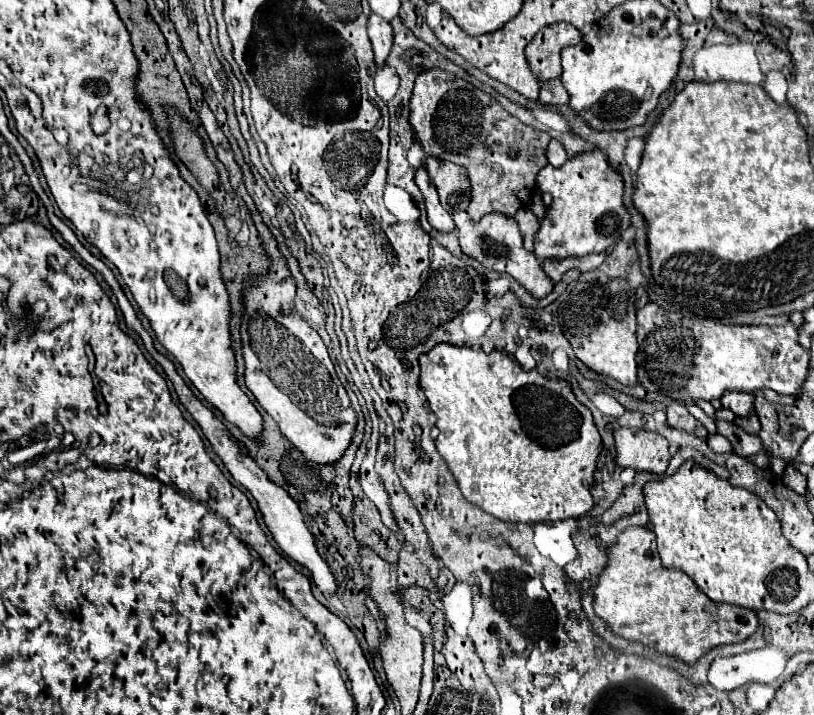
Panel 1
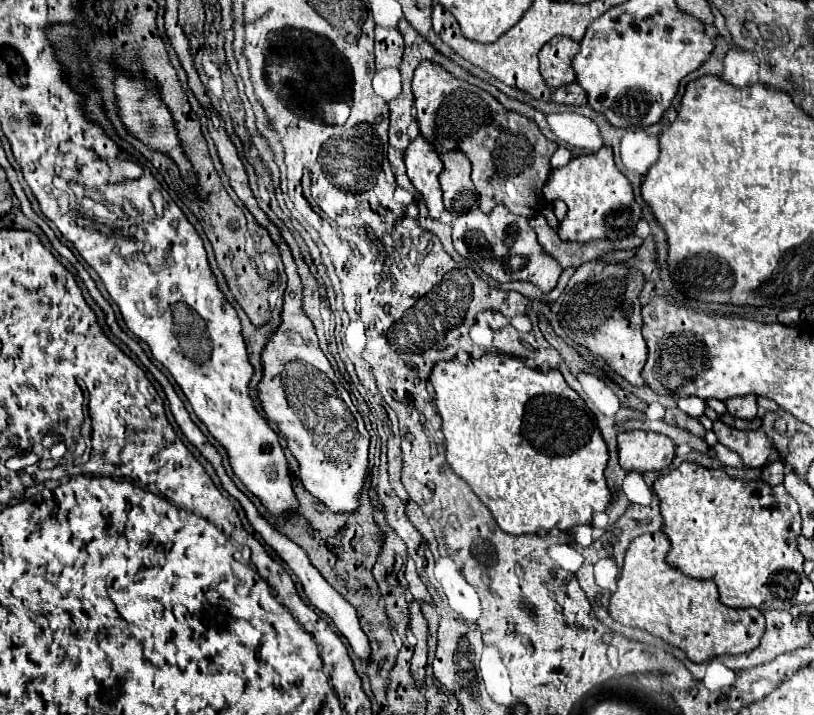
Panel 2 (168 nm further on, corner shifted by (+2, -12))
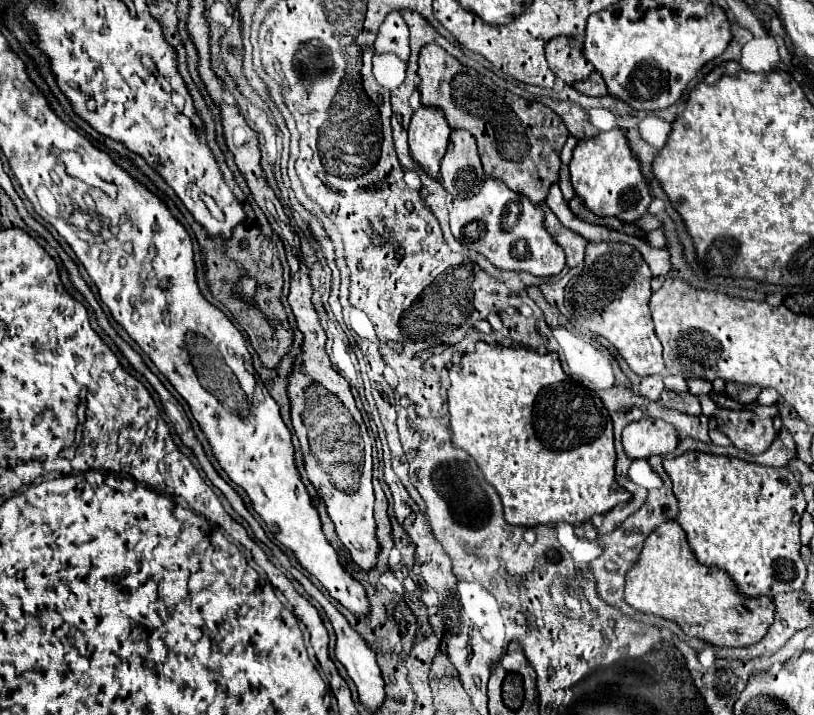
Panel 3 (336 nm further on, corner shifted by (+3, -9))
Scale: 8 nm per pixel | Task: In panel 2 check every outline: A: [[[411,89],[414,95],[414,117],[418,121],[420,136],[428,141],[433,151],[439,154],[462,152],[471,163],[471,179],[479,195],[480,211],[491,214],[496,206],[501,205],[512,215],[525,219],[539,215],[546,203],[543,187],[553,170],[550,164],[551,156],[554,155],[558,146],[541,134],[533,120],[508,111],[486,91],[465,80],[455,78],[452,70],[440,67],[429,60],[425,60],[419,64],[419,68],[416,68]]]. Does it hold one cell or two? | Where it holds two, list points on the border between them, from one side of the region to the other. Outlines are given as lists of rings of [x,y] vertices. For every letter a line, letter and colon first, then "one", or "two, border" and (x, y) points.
A: one

